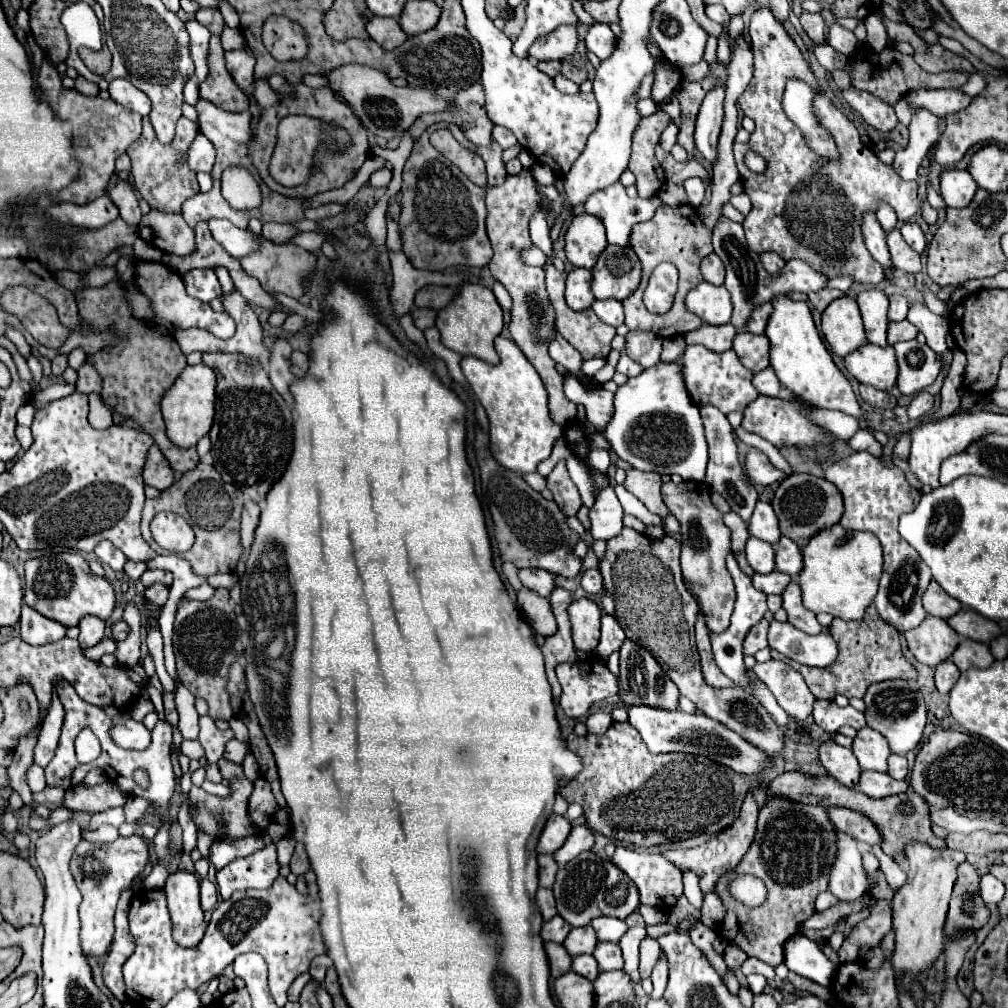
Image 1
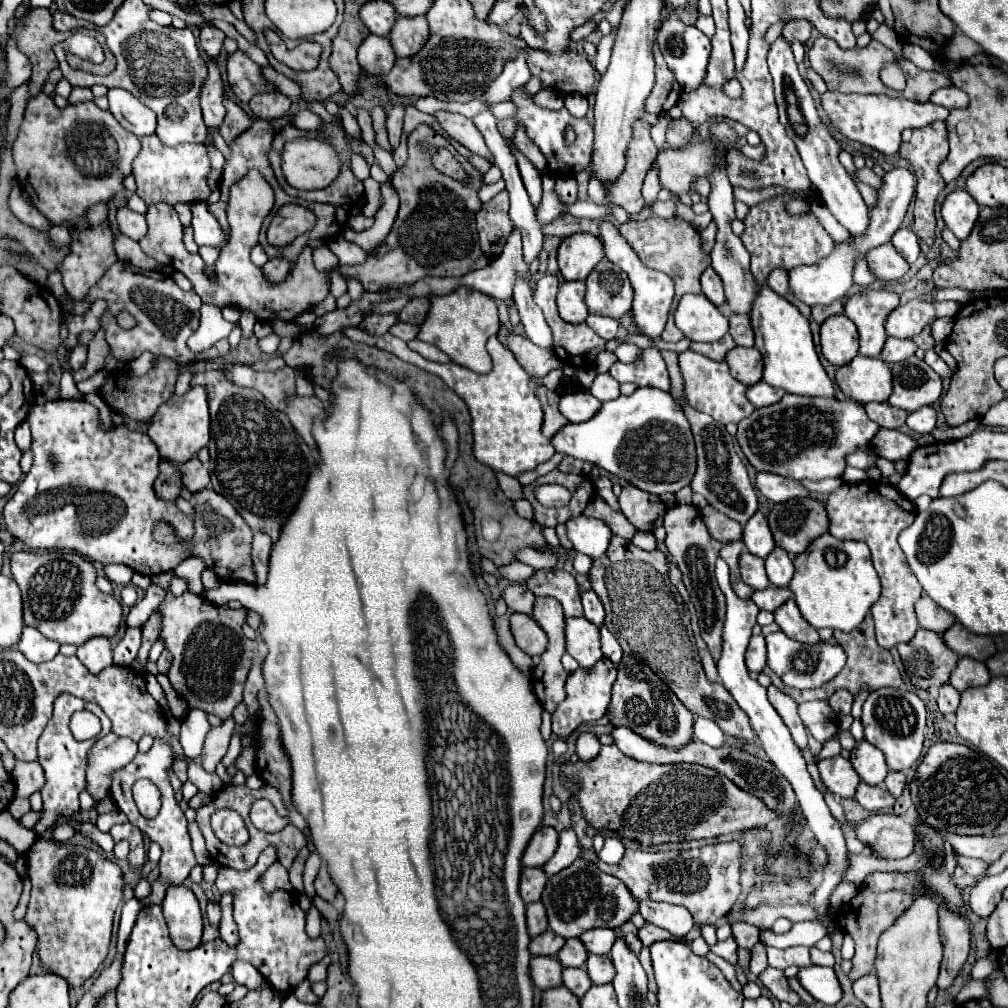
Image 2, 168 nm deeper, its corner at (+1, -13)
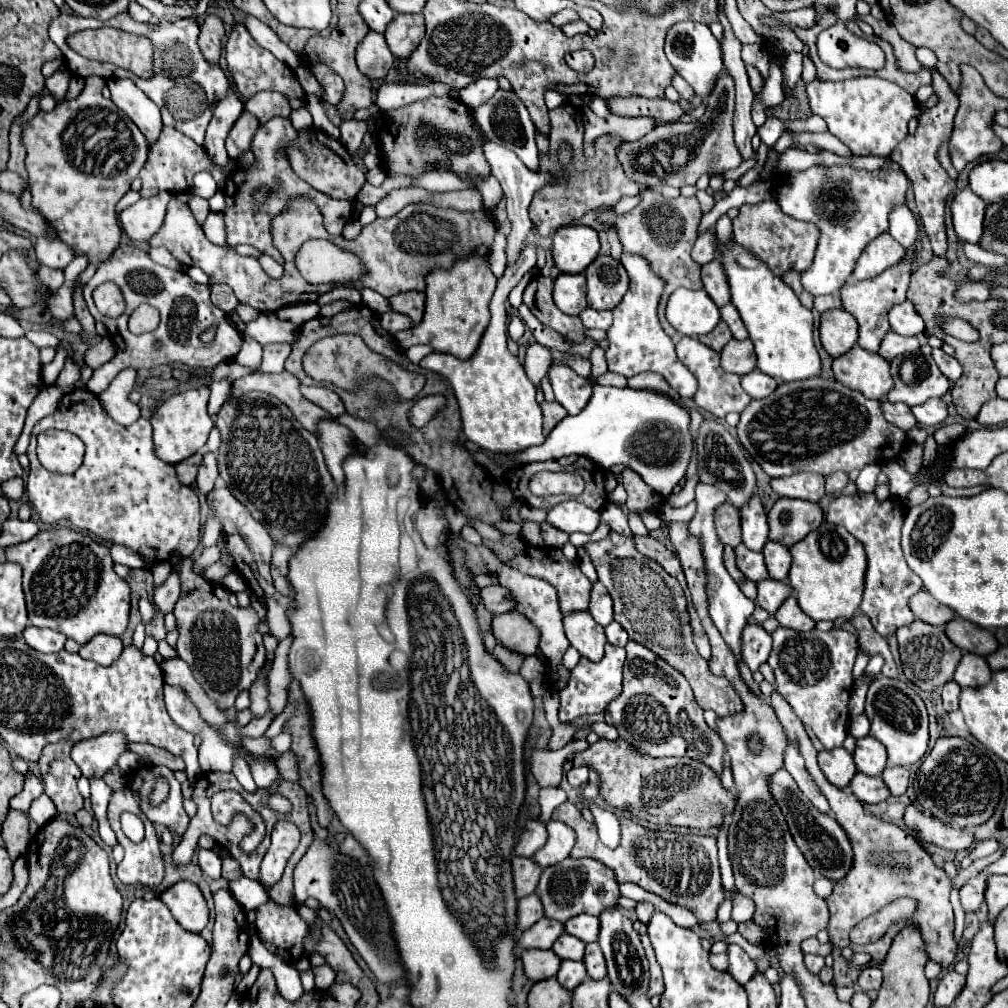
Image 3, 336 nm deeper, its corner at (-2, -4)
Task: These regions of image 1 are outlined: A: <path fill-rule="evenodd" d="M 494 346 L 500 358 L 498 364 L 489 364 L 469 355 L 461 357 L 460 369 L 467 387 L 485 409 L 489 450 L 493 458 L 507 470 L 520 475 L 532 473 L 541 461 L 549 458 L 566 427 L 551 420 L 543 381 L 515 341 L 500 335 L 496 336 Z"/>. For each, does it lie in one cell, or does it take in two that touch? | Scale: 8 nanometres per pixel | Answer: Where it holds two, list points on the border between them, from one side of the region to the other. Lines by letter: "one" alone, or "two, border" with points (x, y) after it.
A: one

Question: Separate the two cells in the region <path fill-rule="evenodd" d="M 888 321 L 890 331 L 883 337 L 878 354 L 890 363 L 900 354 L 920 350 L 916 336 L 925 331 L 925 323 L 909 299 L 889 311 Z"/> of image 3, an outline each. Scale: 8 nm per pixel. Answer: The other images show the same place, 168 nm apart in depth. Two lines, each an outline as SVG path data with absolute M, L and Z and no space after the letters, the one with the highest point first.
M909 299L895 305L888 313L890 331L900 336L917 336L925 331L925 323L921 315L913 307Z
M889 331L883 337L878 354L890 363L900 354L920 350L920 343L917 339L916 336L900 336L896 332Z

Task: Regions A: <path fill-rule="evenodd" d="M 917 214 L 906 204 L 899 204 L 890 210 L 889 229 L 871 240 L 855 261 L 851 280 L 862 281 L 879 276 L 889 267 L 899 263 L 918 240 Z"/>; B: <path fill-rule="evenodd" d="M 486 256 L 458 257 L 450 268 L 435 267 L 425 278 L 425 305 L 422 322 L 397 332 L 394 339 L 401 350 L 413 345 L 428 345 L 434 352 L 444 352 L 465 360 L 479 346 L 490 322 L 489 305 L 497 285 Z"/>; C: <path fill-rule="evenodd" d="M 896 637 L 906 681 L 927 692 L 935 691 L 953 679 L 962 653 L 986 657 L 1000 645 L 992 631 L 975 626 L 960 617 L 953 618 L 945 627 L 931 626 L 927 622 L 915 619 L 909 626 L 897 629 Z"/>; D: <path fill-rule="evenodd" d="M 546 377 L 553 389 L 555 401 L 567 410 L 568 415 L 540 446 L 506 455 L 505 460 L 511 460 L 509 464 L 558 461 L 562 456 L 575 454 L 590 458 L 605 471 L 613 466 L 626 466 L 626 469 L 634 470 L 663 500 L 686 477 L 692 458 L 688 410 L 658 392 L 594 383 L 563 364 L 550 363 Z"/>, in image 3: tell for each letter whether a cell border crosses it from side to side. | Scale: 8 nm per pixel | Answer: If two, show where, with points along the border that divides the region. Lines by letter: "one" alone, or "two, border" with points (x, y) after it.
A: two, border (888, 232), (897, 240), (906, 249)
B: one
C: two, border (944, 627), (944, 634), (962, 652)
D: two, border (593, 382), (590, 398), (584, 407), (574, 415), (568, 415)

